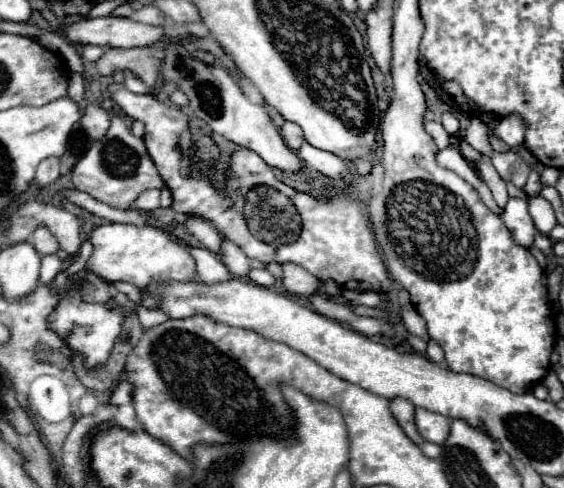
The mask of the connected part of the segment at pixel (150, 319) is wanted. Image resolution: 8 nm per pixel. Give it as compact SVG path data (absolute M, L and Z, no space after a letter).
M139 305L137 313L139 313L139 321L141 321L141 325L143 325L145 329L155 327L155 325L159 325L159 323L163 323L163 321L169 319L163 311L159 311L159 309L147 309L147 307L143 307L143 305Z

